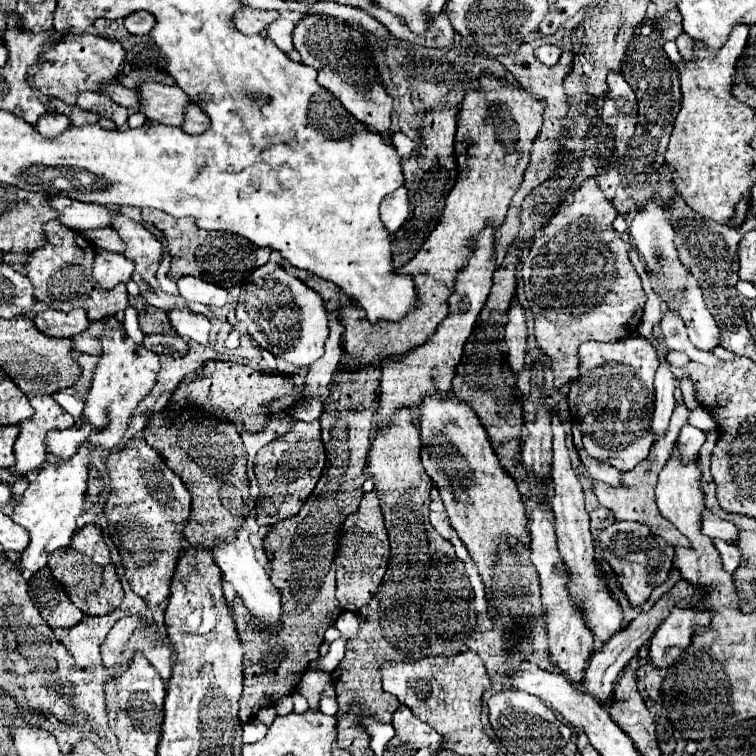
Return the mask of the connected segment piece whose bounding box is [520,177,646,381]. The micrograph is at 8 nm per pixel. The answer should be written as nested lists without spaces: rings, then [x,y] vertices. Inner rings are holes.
[[[590,177],[574,195],[574,203],[560,209],[546,227],[536,231],[534,243],[522,263],[520,275],[524,279],[526,299],[536,321],[536,341],[538,349],[550,357],[552,371],[556,377],[574,379],[578,375],[578,347],[584,341],[618,341],[636,331],[644,305],[646,293],[642,281],[630,263],[630,243],[622,241],[620,233],[614,231],[612,221],[618,217],[618,211],[604,197],[596,185],[596,177]]]

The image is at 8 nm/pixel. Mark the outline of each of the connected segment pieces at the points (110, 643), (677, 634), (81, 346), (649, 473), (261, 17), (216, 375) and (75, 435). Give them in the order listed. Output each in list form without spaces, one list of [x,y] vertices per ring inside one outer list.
[[[124,617],[112,627],[112,631],[108,633],[108,637],[102,645],[102,661],[104,661],[106,669],[112,669],[120,663],[122,647],[130,639],[132,631],[136,631],[138,627],[144,627],[144,621],[140,617]]]
[[[674,607],[670,617],[664,621],[664,625],[660,625],[660,629],[656,629],[650,639],[648,659],[652,661],[652,665],[656,665],[658,669],[668,667],[668,649],[686,649],[692,641],[694,627],[708,627],[710,617],[712,615],[708,611]]]
[[[94,321],[88,331],[78,333],[76,337],[70,337],[72,349],[80,351],[80,353],[88,353],[88,355],[98,355],[100,353],[100,341],[96,335],[104,329],[108,329],[108,325],[104,321]]]
[[[668,431],[668,433],[656,443],[656,447],[654,447],[654,457],[644,459],[642,463],[636,465],[636,469],[624,473],[618,487],[604,485],[602,481],[594,481],[594,483],[592,483],[594,495],[598,497],[598,501],[600,501],[608,511],[614,513],[614,519],[616,519],[616,521],[638,521],[638,523],[642,523],[642,525],[648,525],[648,527],[652,529],[652,533],[660,535],[662,539],[666,539],[668,545],[674,545],[674,547],[676,547],[676,545],[688,545],[688,539],[686,539],[670,521],[666,521],[666,519],[660,515],[660,511],[658,511],[658,507],[656,507],[656,499],[654,499],[654,489],[656,489],[656,479],[658,479],[662,467],[666,465],[668,457],[670,457],[672,443],[676,441],[676,437],[678,437],[678,433]]]
[[[244,7],[240,9],[240,13],[236,13],[234,25],[244,35],[254,35],[254,33],[262,33],[268,23],[276,21],[276,17],[280,17],[278,11],[258,11],[252,7]]]
[[[210,361],[210,363],[206,363],[204,369],[210,369],[210,375],[200,375],[196,381],[186,383],[186,385],[180,383],[172,395],[172,401],[176,401],[180,407],[186,403],[194,403],[206,411],[216,411],[218,417],[224,415],[224,419],[236,423],[238,429],[260,431],[268,421],[268,417],[266,417],[268,403],[274,399],[280,399],[292,391],[288,377],[256,373],[250,367],[244,367],[238,363]]]
[[[80,417],[76,419],[76,423],[68,429],[52,429],[48,431],[46,437],[46,461],[50,461],[50,457],[54,457],[56,461],[68,461],[68,457],[72,457],[72,453],[76,453],[76,449],[80,445],[84,445],[84,441],[88,441],[88,437],[96,433],[96,427],[92,425],[84,425],[84,421],[80,421]]]

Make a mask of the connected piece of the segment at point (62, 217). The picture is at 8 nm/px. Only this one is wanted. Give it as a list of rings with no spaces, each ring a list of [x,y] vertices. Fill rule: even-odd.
[[[50,197],[52,209],[58,213],[58,221],[74,231],[86,231],[110,225],[110,213],[104,205],[82,203],[68,197]]]

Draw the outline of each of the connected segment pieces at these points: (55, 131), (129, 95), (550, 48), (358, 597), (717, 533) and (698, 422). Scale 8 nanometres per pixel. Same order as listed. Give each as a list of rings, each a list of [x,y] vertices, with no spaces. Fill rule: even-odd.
[[[44,113],[44,117],[40,117],[40,121],[36,121],[34,125],[44,137],[56,137],[60,133],[64,133],[64,129],[70,127],[68,117],[64,115],[56,115],[56,113]]]
[[[120,83],[118,85],[104,85],[102,93],[108,95],[112,101],[128,107],[130,111],[138,111],[138,95],[128,87],[124,87]]]
[[[542,45],[534,51],[534,55],[544,63],[544,65],[556,65],[560,59],[560,49],[554,45]]]
[[[370,491],[362,497],[360,509],[352,515],[346,517],[338,541],[338,553],[336,553],[336,597],[340,605],[346,611],[358,613],[360,607],[364,607],[372,595],[376,593],[386,567],[388,567],[388,557],[390,557],[390,543],[386,537],[386,527],[384,527],[384,517],[378,505],[378,495],[376,491]]]
[[[704,509],[704,513],[702,513],[702,533],[708,535],[710,539],[720,537],[720,539],[724,539],[728,543],[736,539],[736,527],[734,527],[734,523],[716,517],[708,509]]]
[[[698,409],[698,411],[690,411],[688,415],[688,423],[702,429],[702,431],[714,431],[718,425],[716,425],[716,419],[706,413],[706,409]]]

